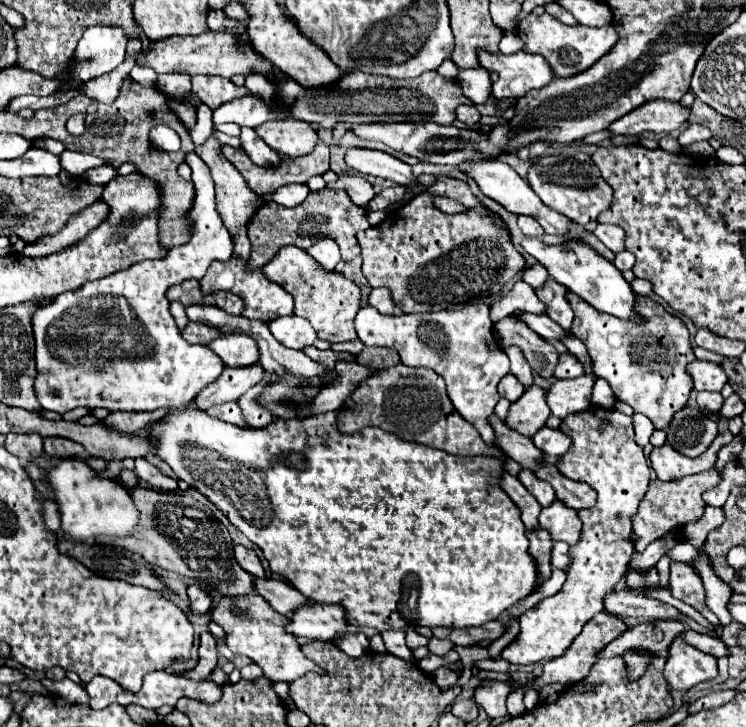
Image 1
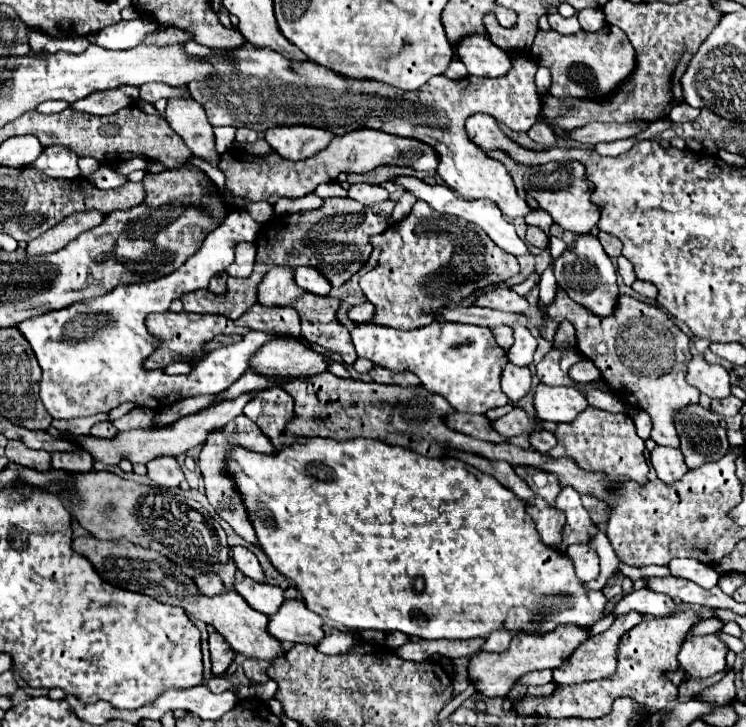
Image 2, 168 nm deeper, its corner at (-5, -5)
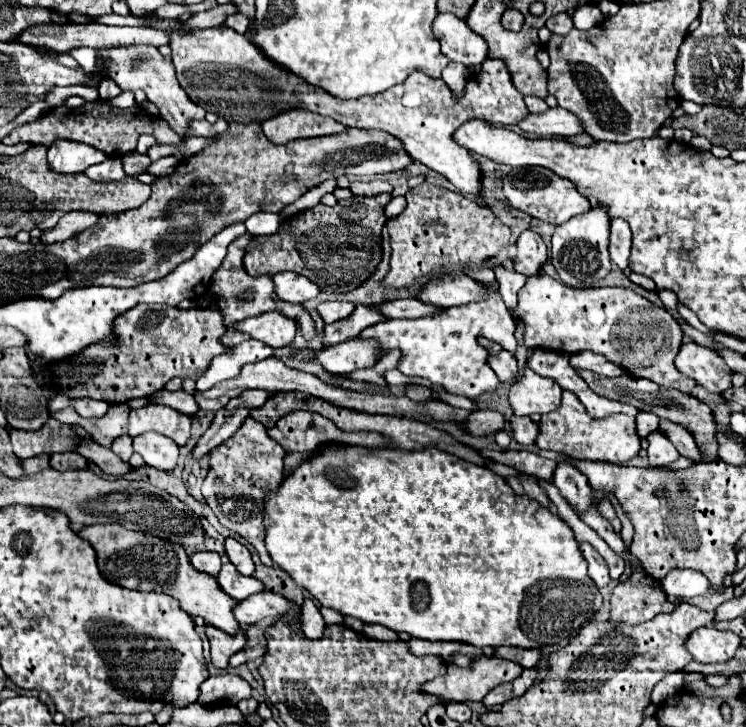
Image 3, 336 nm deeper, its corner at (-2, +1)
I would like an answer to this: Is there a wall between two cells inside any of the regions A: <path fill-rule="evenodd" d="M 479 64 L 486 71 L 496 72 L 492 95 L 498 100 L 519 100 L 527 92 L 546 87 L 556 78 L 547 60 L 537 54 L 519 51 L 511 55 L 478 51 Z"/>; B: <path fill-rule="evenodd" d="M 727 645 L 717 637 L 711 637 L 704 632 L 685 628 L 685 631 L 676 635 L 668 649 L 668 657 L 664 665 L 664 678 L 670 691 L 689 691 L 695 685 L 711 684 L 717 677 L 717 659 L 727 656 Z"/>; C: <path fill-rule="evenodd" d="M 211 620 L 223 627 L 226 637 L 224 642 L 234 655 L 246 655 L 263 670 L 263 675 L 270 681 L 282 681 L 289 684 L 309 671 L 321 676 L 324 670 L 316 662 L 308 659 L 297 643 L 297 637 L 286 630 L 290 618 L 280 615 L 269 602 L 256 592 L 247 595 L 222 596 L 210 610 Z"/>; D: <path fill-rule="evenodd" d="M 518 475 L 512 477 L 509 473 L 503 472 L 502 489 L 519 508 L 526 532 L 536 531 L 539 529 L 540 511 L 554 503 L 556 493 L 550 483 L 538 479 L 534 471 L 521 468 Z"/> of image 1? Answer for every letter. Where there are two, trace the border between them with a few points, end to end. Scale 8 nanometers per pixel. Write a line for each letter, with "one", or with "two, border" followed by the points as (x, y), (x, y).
A: one
B: two, border (676, 637), (681, 637), (692, 646), (717, 658)
C: one
D: two, border (518, 477), (518, 480), (541, 508)

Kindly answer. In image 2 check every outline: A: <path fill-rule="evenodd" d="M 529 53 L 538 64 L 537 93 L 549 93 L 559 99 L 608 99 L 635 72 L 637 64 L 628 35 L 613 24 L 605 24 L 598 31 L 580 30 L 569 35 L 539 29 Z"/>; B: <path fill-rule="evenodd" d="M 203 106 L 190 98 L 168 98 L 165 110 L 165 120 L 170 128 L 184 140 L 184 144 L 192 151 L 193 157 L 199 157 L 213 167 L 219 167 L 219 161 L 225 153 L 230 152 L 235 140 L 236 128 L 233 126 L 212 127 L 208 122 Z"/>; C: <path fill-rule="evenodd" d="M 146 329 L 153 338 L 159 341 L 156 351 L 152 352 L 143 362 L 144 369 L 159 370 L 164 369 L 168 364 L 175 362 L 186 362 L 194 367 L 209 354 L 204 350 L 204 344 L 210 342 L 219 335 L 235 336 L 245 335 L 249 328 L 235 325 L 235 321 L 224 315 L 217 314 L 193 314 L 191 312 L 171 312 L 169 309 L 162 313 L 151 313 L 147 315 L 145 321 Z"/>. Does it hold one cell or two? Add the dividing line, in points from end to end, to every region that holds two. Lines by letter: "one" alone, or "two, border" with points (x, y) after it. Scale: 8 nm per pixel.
A: two, border (538, 67), (545, 66), (550, 73), (549, 92)
B: two, border (213, 127), (214, 149), (221, 156)
C: one

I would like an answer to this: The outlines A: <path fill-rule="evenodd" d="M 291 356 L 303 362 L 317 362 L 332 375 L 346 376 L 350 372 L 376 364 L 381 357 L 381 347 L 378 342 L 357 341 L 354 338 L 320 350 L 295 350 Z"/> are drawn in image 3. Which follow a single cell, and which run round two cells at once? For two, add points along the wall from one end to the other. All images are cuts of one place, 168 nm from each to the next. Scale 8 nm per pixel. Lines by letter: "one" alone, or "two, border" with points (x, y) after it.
A: one

